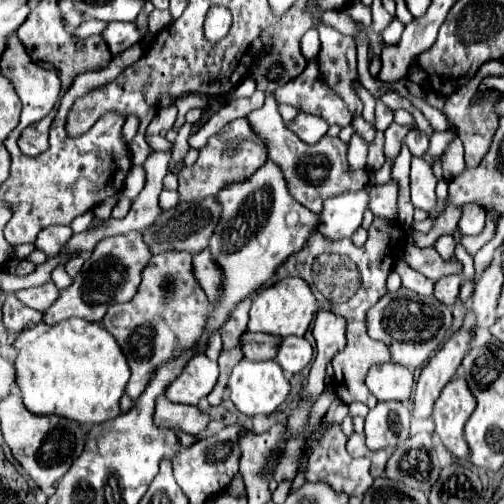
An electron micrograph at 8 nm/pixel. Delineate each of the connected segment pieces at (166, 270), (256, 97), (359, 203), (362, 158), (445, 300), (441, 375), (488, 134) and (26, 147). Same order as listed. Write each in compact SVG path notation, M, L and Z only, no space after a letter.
M164 252L156 254L146 270L136 296L126 304L112 304L104 316L104 326L114 334L132 370L126 394L130 400L138 400L152 380L152 374L162 364L180 356L186 348L192 348L206 324L208 300L206 292L198 284L192 266L190 252Z
M256 90L250 98L230 100L230 102L224 104L224 106L222 106L222 108L220 108L220 110L218 110L196 134L192 134L192 136L188 138L190 148L200 150L212 134L220 132L220 128L222 128L224 124L228 124L228 122L234 120L234 118L248 116L254 108L260 108L262 104L264 104L264 92L260 92L260 90Z
M366 190L346 192L342 196L328 198L324 200L316 232L320 232L330 242L350 238L354 230L362 224L364 212L366 212Z
M354 132L352 138L350 138L350 152L348 152L350 166L352 168L364 168L366 166L366 156L368 156L368 142Z
M456 274L444 276L444 278L440 278L440 280L436 282L434 296L436 296L442 304L450 306L450 304L454 304L454 300L458 298L458 290L460 290L462 282L464 282L462 276L456 276Z
M458 330L424 366L414 392L414 418L428 418L444 384L460 366L472 342L470 330Z
M470 80L468 84L464 84L462 88L456 88L450 96L446 96L444 98L444 114L446 114L446 118L458 128L458 136L460 136L460 140L464 142L464 160L466 160L466 166L468 168L474 168L474 166L478 166L480 164L480 160L482 160L482 156L486 154L486 150L488 150L488 146L490 146L490 140L492 140L492 134L496 132L496 128L498 128L498 116L494 114L494 110L492 110L492 104L494 104L494 98L496 96L488 96L488 98L484 98L484 100L480 100L478 104L474 104L472 108L470 108L470 98L472 98L472 94L478 90L478 84L480 84L482 80Z
M52 116L30 124L28 128L24 128L18 146L24 154L28 156L38 156L40 152L44 152L48 148L48 128L50 128L50 120Z

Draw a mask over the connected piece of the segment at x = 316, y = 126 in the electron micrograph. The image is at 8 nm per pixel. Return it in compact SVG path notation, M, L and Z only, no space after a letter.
M300 112L298 120L294 120L294 124L288 124L288 128L294 134L298 134L304 142L314 144L314 142L318 142L328 132L328 122L318 118L318 116L314 116L314 114Z

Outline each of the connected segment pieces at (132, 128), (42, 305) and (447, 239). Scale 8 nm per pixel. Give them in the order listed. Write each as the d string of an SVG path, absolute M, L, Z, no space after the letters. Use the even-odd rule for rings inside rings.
M128 116L125 125L122 129L122 136L126 142L130 142L131 139L136 135L139 126L139 120L136 116Z
M52 280L42 286L36 286L36 288L24 288L24 290L16 292L18 300L22 300L26 306L30 306L42 314L56 302L58 294L60 294L60 290L56 288L56 284Z
M444 234L436 240L434 248L438 250L438 254L442 254L442 258L450 258L454 256L454 236L452 234Z

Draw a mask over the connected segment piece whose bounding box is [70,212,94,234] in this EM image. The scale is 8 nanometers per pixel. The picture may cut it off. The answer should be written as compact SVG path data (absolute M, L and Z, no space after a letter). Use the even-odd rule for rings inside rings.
M86 212L86 214L78 216L78 218L74 218L74 220L72 220L72 224L70 224L70 228L72 228L72 232L74 232L74 234L78 234L78 232L86 230L86 228L90 226L90 222L92 222L92 220L94 220L94 214L92 214L92 212Z

